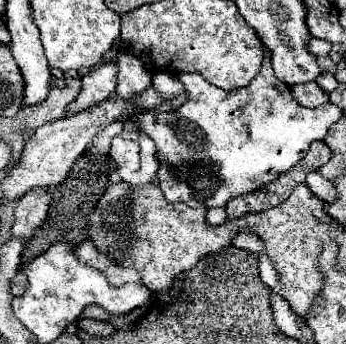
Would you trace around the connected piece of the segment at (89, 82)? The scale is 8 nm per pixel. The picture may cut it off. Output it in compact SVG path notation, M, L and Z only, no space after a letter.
M114 62L104 64L96 68L94 72L86 74L82 78L82 88L72 104L66 106L66 116L76 114L78 110L86 110L110 96L110 92L116 86L116 76L118 76L118 66Z

